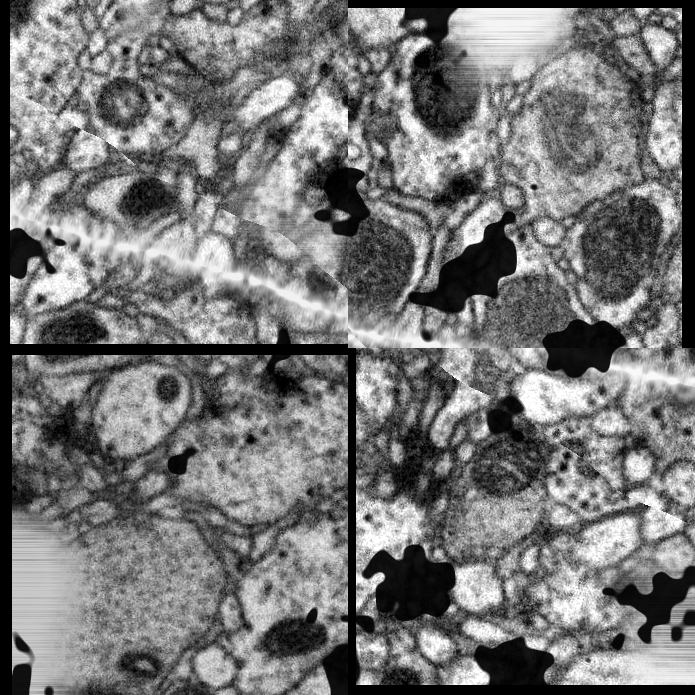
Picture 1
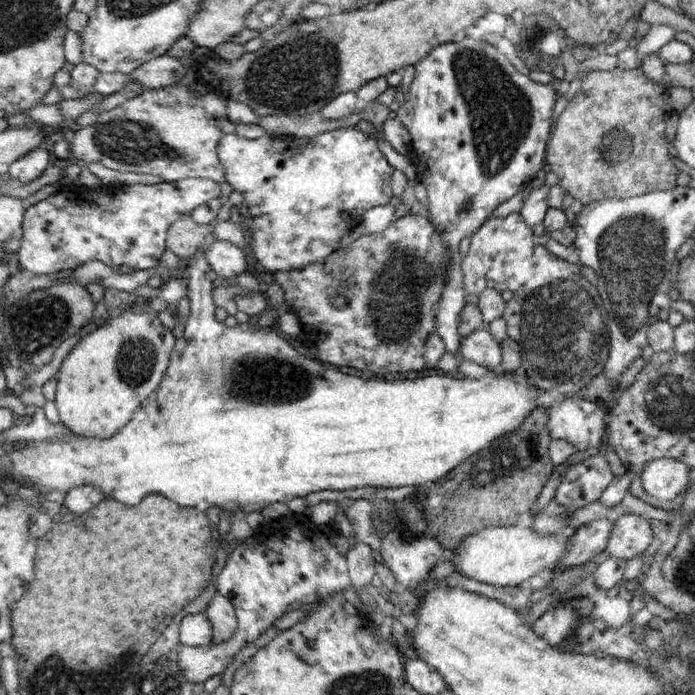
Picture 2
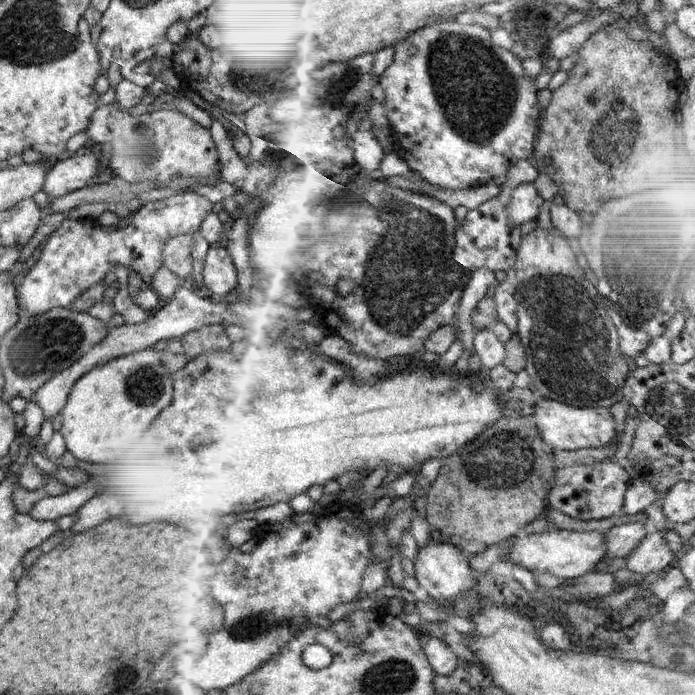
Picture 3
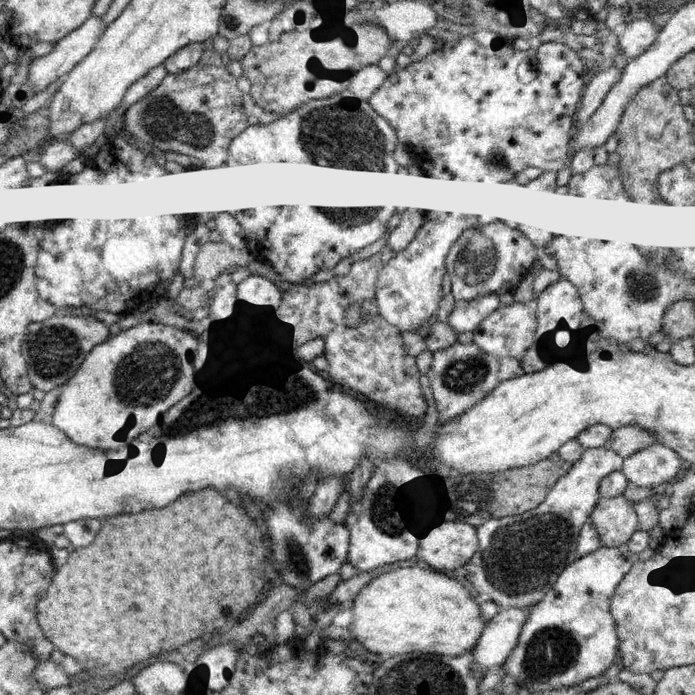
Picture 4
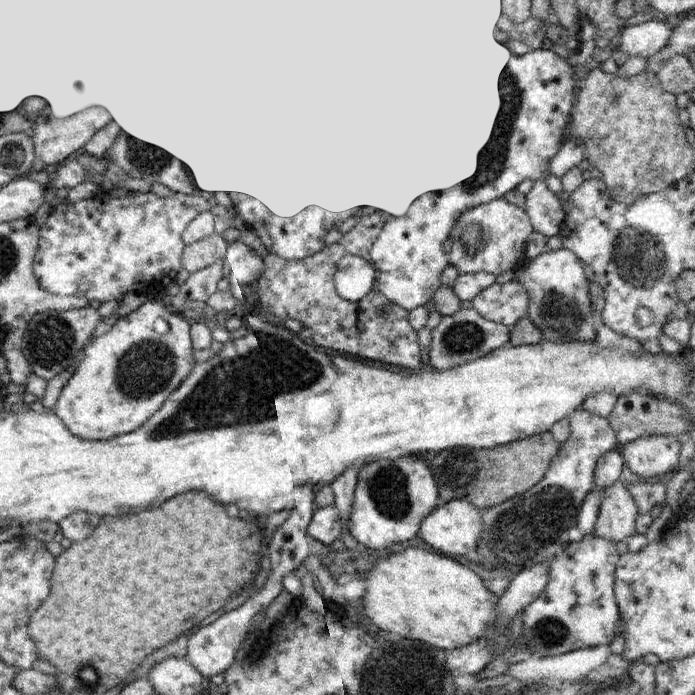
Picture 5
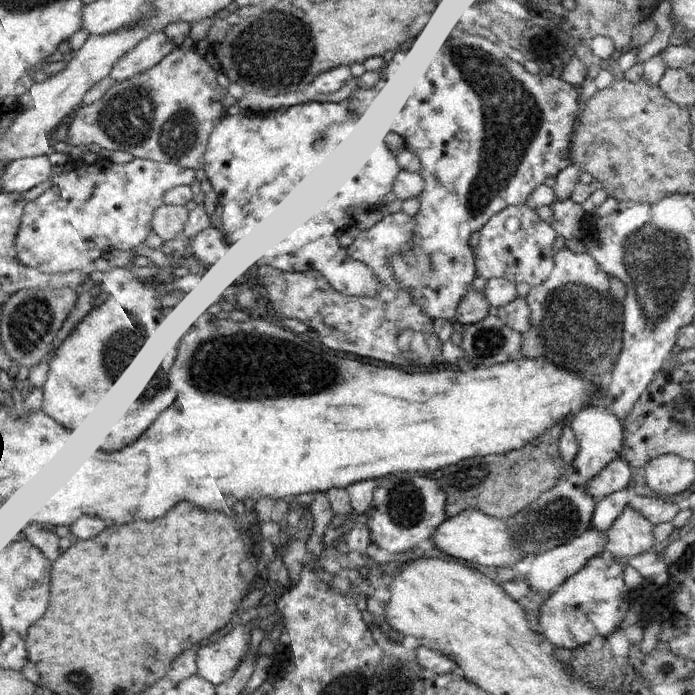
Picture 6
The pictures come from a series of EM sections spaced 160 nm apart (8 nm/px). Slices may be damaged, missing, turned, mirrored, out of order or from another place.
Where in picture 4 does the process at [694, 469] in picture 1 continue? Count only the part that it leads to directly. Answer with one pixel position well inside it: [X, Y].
[656, 464]

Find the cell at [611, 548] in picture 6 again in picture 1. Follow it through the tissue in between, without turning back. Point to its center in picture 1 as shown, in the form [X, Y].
[675, 554]

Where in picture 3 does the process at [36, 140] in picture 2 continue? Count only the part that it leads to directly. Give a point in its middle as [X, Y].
[7, 188]

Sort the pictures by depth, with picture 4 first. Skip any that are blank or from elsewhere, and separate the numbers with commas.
4, 5, 6, 2, 3, 1

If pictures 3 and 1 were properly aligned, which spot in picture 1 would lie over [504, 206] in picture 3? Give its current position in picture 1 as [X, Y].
[475, 219]

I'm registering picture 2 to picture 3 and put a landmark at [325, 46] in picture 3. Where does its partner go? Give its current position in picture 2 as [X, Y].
[359, 60]

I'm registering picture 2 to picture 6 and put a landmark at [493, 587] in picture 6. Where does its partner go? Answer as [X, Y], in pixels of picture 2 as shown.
[491, 604]

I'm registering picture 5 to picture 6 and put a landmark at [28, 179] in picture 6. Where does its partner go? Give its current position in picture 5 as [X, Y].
[37, 199]

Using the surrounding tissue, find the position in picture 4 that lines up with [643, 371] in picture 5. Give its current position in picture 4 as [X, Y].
[646, 395]

